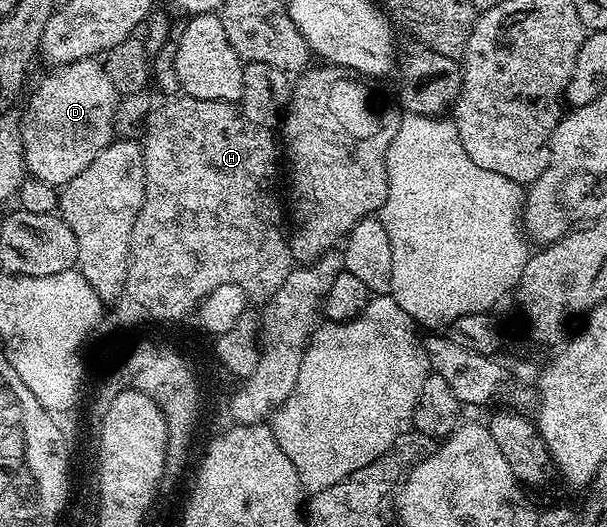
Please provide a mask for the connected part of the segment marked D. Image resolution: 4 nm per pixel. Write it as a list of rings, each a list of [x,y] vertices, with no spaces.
[[[89,59],[86,61],[75,61],[69,65],[62,65],[51,70],[49,77],[44,77],[40,81],[40,86],[32,93],[32,98],[28,101],[28,106],[22,109],[21,133],[22,143],[25,151],[25,167],[27,172],[31,174],[35,180],[45,181],[53,187],[63,187],[66,183],[70,183],[70,179],[74,179],[74,175],[78,175],[78,171],[86,171],[86,167],[90,167],[90,163],[94,163],[94,159],[114,140],[112,133],[112,124],[118,121],[118,94],[114,83],[110,83],[110,75],[106,75],[103,64],[99,60]]]

